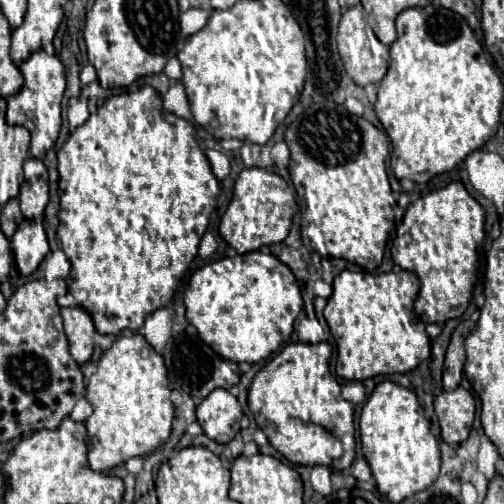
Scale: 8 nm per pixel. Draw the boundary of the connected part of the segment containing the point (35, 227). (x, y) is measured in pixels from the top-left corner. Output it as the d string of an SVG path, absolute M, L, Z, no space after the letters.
M22 220L12 236L12 250L20 274L32 274L50 250L44 224L40 220Z

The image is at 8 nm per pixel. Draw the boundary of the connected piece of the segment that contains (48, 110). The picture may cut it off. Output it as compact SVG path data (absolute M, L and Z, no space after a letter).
M46 50L32 52L22 64L20 70L24 74L24 84L18 94L8 98L8 112L6 120L8 124L20 124L30 130L32 144L30 154L36 158L42 158L46 150L50 150L58 138L60 132L60 110L62 110L62 96L66 90L66 72L64 64L56 54L48 54Z

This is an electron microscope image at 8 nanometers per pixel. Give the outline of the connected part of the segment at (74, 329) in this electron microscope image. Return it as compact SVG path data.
M62 308L60 310L64 320L64 332L70 344L70 354L78 364L84 364L92 356L94 348L94 324L86 310L82 308Z

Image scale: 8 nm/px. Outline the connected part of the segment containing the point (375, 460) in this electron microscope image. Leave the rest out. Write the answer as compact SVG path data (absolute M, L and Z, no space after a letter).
M384 380L374 388L360 414L360 440L364 458L376 478L376 486L388 502L402 502L428 488L438 478L438 442L430 432L430 422L426 420L416 394L404 386Z

